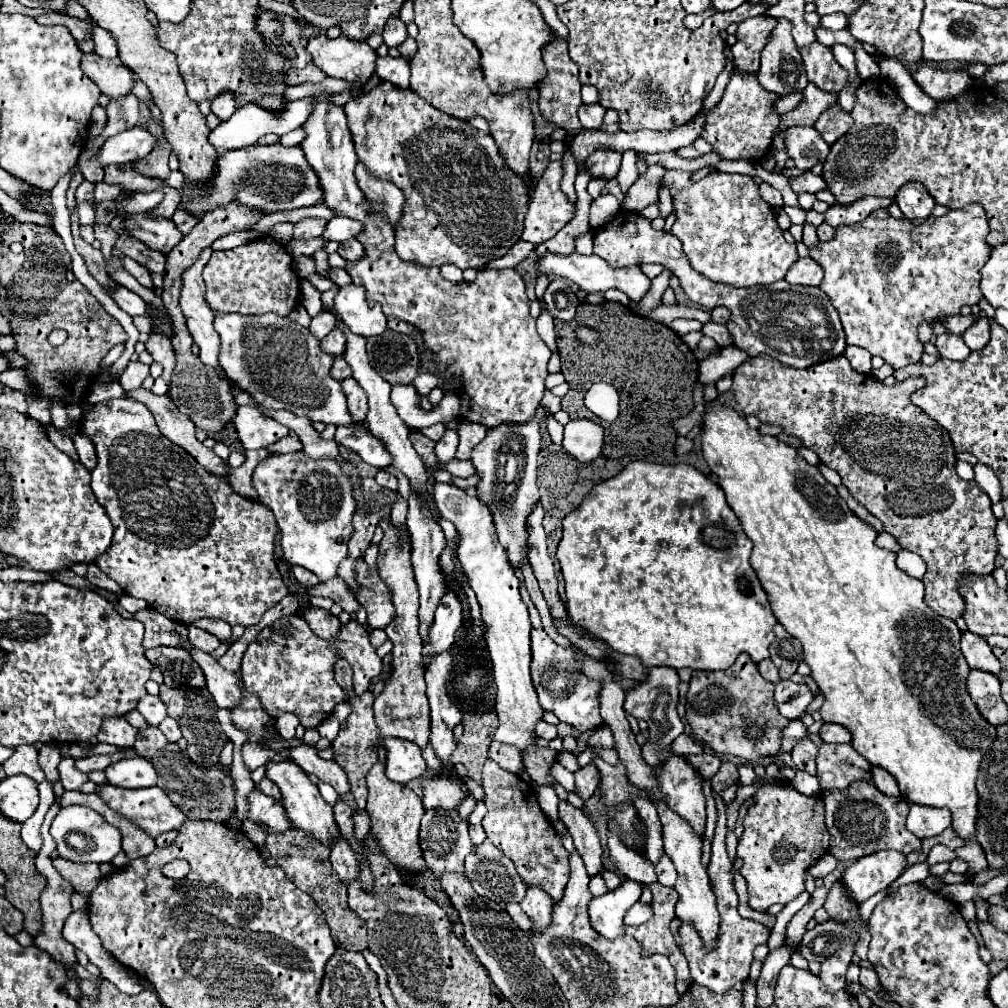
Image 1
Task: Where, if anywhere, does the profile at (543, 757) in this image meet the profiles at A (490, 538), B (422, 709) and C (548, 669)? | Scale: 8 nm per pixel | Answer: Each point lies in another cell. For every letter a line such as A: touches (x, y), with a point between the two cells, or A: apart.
A: touches (529, 747)
B: apart
C: apart

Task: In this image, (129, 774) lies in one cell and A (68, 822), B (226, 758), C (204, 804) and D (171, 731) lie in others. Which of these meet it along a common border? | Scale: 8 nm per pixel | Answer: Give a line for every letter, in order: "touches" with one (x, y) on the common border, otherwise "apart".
A: apart
B: apart
C: touches (155, 770)
D: apart

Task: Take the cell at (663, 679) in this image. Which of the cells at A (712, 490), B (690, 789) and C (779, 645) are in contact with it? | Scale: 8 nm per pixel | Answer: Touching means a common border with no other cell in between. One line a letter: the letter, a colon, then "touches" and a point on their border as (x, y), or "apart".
A: touches (664, 666)
B: touches (663, 763)
C: apart

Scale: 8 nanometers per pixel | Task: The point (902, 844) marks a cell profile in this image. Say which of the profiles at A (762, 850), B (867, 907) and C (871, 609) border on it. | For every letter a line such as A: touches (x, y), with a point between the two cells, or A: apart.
A: touches (825, 823)
B: apart
C: touches (904, 799)

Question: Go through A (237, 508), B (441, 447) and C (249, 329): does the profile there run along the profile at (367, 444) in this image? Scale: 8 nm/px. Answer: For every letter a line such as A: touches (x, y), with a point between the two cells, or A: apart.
A: apart
B: apart
C: touches (347, 426)

